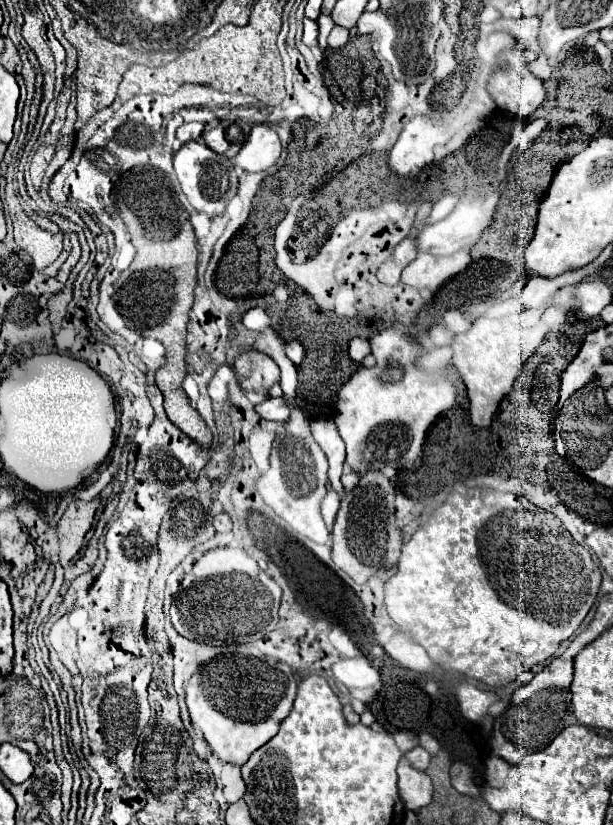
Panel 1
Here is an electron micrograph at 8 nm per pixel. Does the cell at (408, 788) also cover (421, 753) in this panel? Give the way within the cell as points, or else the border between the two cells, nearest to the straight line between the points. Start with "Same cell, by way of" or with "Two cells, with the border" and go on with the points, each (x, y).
Two cells, with the border (404, 757), (407, 757), (407, 760), (409, 760), (409, 762), (417, 770), (421, 770), (421, 772), (425, 772), (425, 774), (429, 776)

